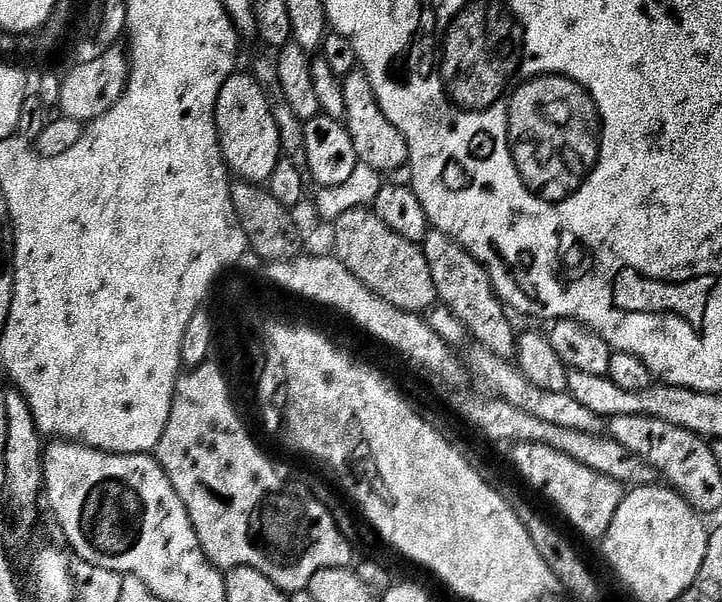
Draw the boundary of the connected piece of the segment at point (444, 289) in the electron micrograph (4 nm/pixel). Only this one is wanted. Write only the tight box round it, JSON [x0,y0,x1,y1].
[422,231,518,357]

